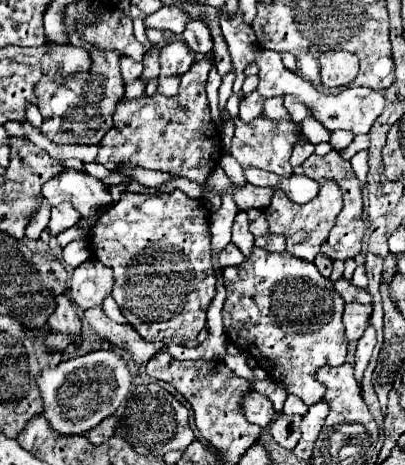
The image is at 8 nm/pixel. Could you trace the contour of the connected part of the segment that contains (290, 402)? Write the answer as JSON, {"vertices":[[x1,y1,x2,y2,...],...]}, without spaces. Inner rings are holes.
{"vertices":[[287,395,287,401,285,401,285,407,283,407,283,413,289,413,289,415,305,415,307,413,307,405,295,397,295,395]]}

